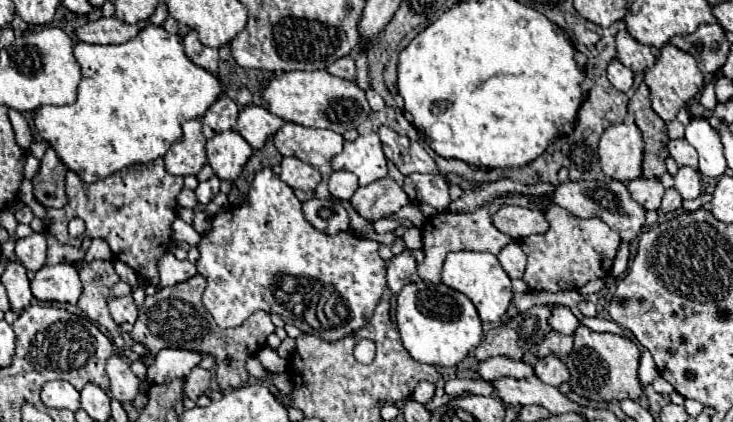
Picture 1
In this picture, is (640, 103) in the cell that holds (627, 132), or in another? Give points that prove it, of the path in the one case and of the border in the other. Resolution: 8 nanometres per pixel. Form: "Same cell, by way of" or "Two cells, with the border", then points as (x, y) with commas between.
Two cells, with the border (632, 120), (635, 122), (635, 125), (637, 125), (637, 127), (641, 130), (642, 138), (644, 141), (644, 151), (642, 158), (642, 176)

